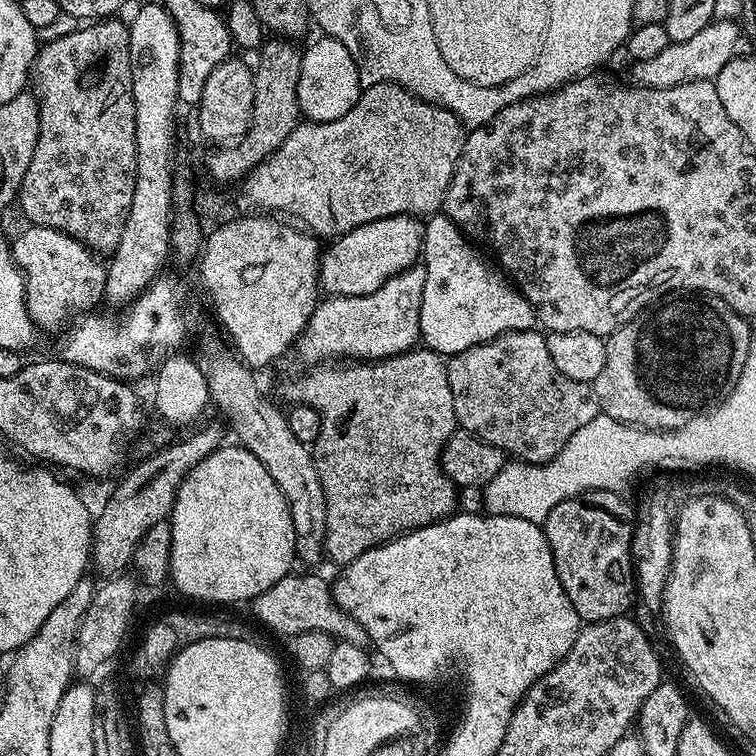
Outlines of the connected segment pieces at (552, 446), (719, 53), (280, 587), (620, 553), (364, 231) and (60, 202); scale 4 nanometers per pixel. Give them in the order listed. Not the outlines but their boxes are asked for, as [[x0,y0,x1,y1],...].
[[446,331,601,464],[631,19,742,88],[250,574,369,646],[542,490,634,622],[320,216,424,296],[18,18,136,254]]

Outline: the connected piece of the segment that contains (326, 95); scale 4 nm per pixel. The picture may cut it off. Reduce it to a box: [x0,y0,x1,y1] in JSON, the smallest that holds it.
[298,35,362,124]

